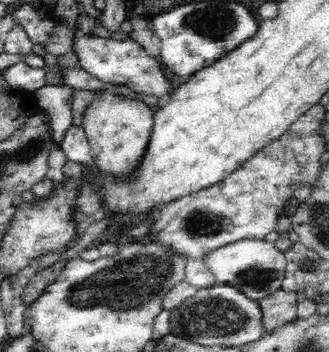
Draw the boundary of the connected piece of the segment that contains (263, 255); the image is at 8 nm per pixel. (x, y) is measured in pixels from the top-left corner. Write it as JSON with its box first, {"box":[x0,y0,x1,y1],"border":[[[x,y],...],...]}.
{"box":[201,239,287,302],"border":[[[244,239],[244,241],[230,243],[220,249],[210,251],[210,254],[201,261],[216,277],[216,284],[228,284],[235,287],[254,301],[260,302],[261,299],[276,293],[278,289],[283,289],[287,259],[285,252],[280,251],[274,242]]]}

